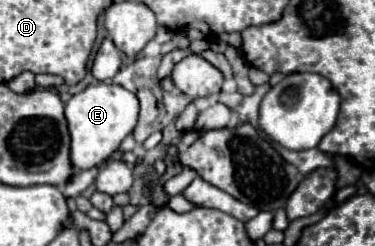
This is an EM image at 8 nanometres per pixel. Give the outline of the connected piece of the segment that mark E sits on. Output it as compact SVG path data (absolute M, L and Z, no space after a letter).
M89 84L79 94L73 94L65 104L65 118L71 134L71 162L77 170L87 170L109 158L127 134L133 132L139 116L139 100L133 92L117 84Z

